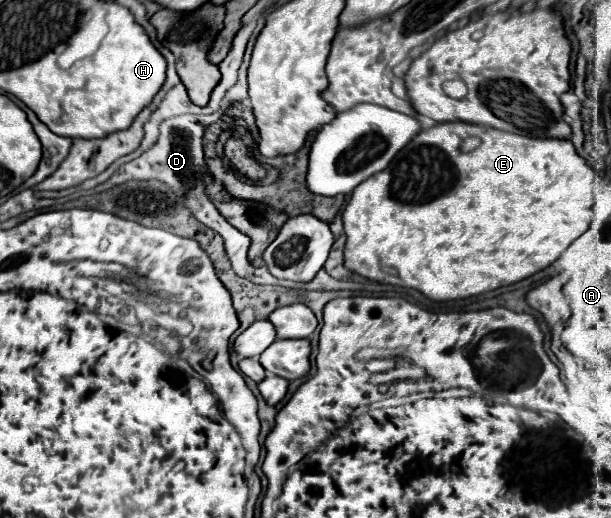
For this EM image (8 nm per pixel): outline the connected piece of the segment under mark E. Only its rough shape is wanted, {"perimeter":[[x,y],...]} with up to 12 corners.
{"perimeter":[[416,134],[342,212],[344,266],[458,300],[592,220],[570,140]]}

